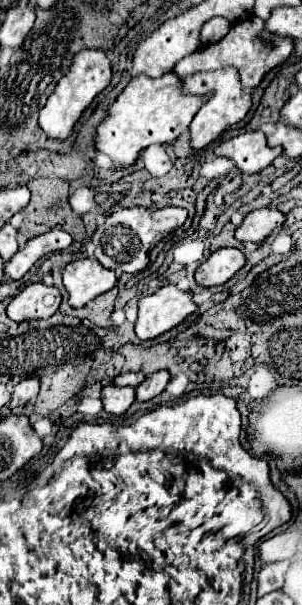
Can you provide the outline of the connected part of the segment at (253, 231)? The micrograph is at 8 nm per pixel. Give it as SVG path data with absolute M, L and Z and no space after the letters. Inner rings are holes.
M259 208L245 216L243 224L235 230L235 238L241 242L263 242L275 228L281 228L285 222L285 214L277 208Z

